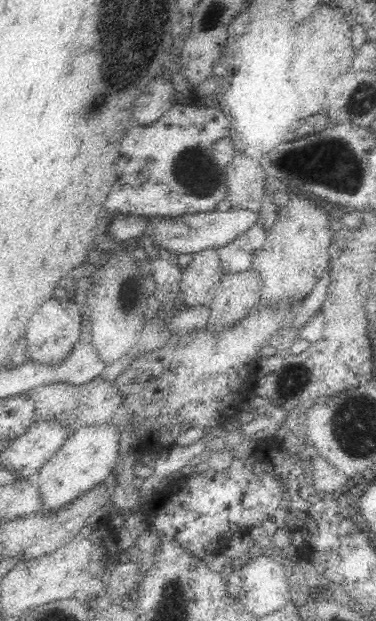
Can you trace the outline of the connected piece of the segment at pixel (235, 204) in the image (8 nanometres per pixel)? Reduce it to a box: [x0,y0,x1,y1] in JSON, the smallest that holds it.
[226,152,267,210]

